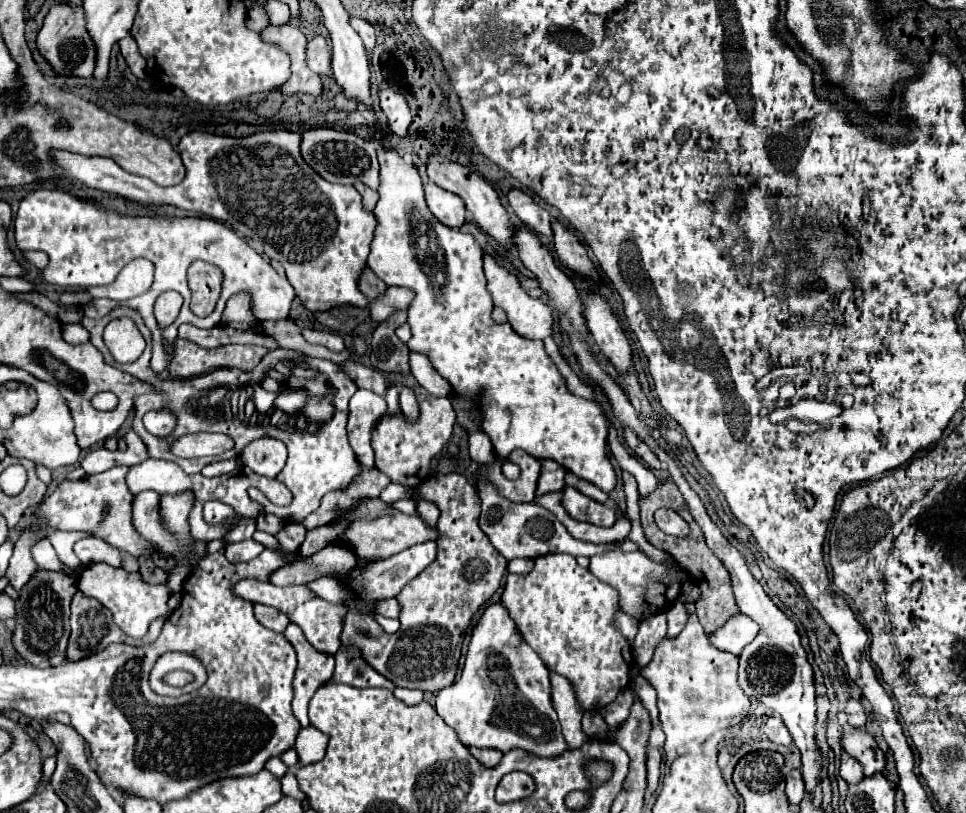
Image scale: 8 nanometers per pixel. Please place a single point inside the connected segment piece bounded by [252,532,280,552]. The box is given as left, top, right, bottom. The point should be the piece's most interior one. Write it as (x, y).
(264, 538)

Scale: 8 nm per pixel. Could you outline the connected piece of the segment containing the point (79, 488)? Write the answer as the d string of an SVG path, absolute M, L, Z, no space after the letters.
M116 466L102 474L88 474L82 480L64 480L44 502L36 508L36 514L48 520L48 526L56 530L80 530L90 532L96 538L112 544L118 550L126 550L140 558L152 554L152 544L138 536L132 524L132 502L134 494L126 486L128 466Z

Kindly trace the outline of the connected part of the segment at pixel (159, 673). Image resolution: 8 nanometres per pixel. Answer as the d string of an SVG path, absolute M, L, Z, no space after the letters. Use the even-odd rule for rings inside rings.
M166 652L156 660L154 668L150 670L150 688L160 696L182 696L182 694L198 690L204 682L206 682L206 668L202 666L202 662L196 656L190 656L186 652ZM170 670L186 670L186 672L194 674L194 682L186 684L184 688L172 688L172 686L164 684L162 678Z

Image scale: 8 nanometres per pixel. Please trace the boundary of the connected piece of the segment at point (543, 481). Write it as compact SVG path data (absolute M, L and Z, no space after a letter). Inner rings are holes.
M542 460L542 474L540 474L540 480L538 480L536 494L562 492L562 488L564 488L562 466L556 464L554 460Z

